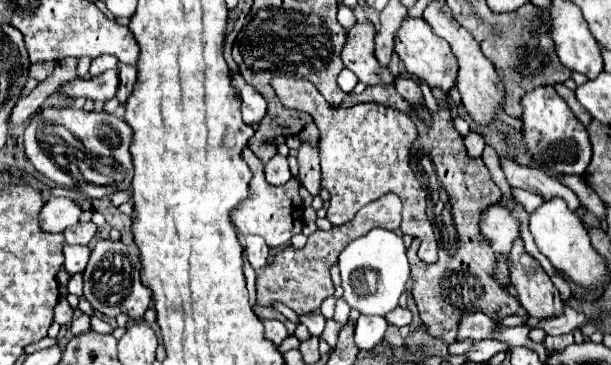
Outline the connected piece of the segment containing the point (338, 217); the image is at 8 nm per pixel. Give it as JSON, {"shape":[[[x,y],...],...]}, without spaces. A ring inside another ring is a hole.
{"shape":[[[276,76],[270,84],[284,108],[312,114],[320,130],[322,188],[330,192],[328,220],[336,226],[346,224],[362,206],[388,192],[394,192],[402,200],[400,230],[422,240],[422,260],[426,264],[436,262],[438,244],[430,218],[426,216],[426,192],[416,180],[414,170],[410,168],[410,150],[418,134],[416,124],[410,120],[410,116],[400,114],[400,110],[390,110],[390,106],[372,102],[332,110],[324,96],[316,90],[316,86],[300,78]]]}

